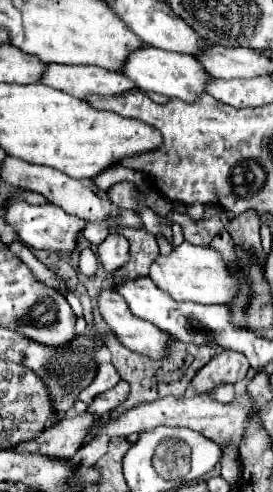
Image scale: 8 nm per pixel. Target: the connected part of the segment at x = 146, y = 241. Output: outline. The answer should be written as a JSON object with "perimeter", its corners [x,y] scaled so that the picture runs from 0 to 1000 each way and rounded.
{"perimeter":[[[447,459],[432,472],[447,480],[462,480],[462,488],[476,492],[476,528],[418,553],[425,565],[535,561],[549,549],[549,533],[564,533],[564,524],[579,520],[571,484],[549,472],[535,472],[527,463]]]}

